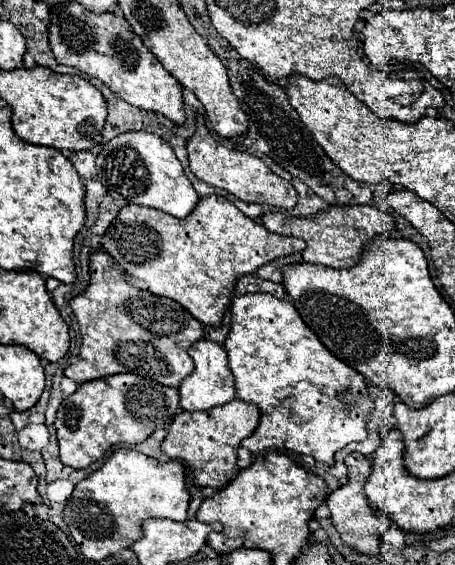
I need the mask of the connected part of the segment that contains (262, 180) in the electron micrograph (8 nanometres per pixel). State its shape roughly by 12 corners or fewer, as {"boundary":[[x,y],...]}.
{"boundary":[[202,114],[190,170],[244,202],[296,206],[296,190],[258,156],[226,148]]}

